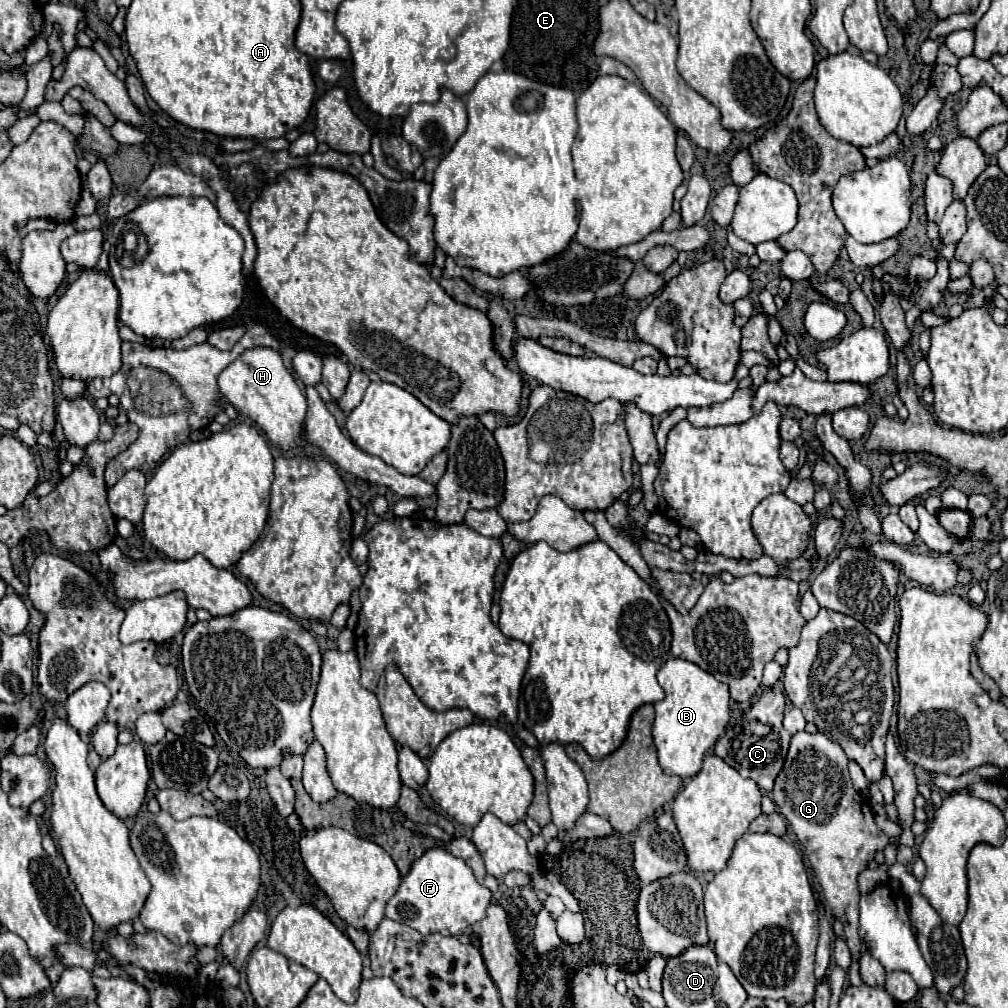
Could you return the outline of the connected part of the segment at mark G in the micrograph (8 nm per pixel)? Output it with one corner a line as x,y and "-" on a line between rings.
799,732
791,738
785,766
775,780
773,800
805,848
805,856
815,872
817,882
821,884
825,906
845,928
847,946
853,954
849,976
851,984
859,986
861,976
857,958
861,942
857,934
859,906
855,906
859,900
857,876
867,868
879,850
885,850
889,836
875,824
869,802
853,790
845,752
837,742
829,740
821,732

